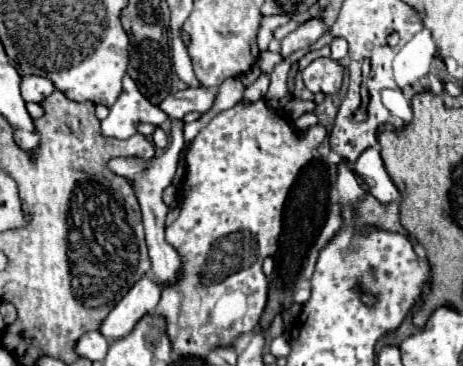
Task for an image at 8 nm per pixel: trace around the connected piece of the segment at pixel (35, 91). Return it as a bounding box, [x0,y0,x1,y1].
[22,76,56,102]

